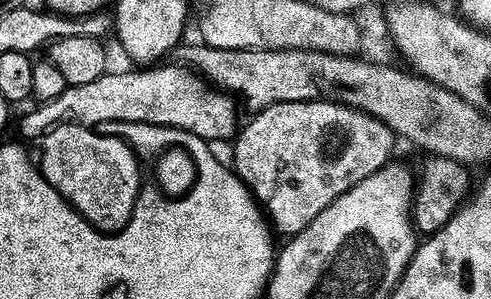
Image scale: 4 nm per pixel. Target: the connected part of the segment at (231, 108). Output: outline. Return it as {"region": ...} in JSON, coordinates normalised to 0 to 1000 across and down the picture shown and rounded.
{"region":[[[360,211],[344,214],[271,237],[279,244],[222,237],[214,254],[193,264],[193,278],[143,291],[120,331],[77,348],[77,365],[67,378],[69,405],[59,391],[45,405],[43,445],[53,458],[49,468],[67,472],[88,455],[98,431],[114,435],[132,415],[161,415],[196,435],[218,411],[257,405],[277,418],[371,431],[428,478],[473,475],[487,445],[485,341],[473,321],[428,291],[391,227]]]}

